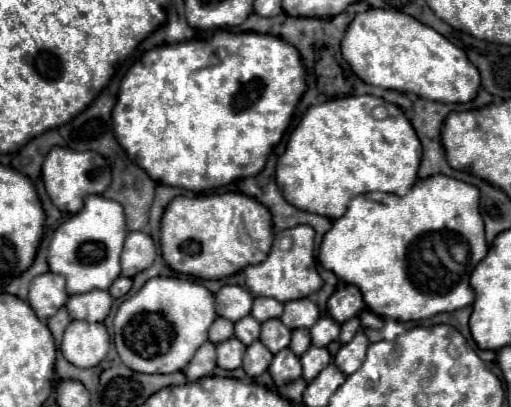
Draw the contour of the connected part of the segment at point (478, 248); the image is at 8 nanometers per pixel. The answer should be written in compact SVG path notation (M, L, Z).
M436 174L424 179L418 178L408 194L370 192L354 196L348 204L346 214L334 220L332 228L324 234L318 250L318 260L340 280L358 286L362 290L366 306L374 314L410 322L430 318L438 312L452 312L474 302L474 290L468 282L472 272L472 252L474 266L488 252L488 244L484 240L484 222L478 210L478 188L456 178Z

